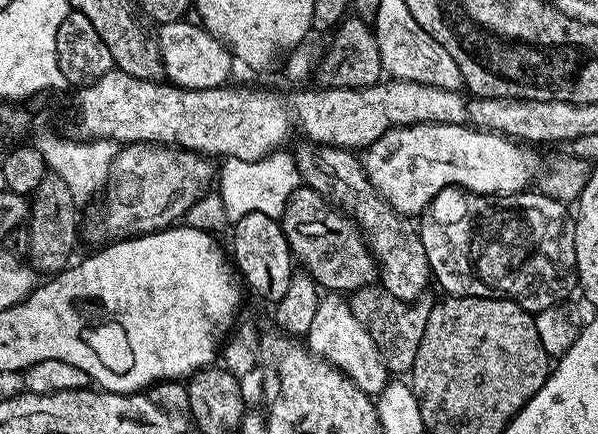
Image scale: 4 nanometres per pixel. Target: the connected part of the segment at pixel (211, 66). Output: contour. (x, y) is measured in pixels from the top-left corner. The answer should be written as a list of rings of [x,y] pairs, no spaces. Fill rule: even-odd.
[[[187,21],[164,22],[158,27],[164,75],[174,85],[184,86],[186,90],[204,90],[224,85],[230,79],[227,77],[231,74],[233,63],[231,51],[215,35],[203,29],[202,25]]]

